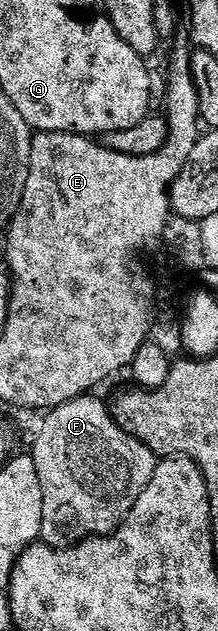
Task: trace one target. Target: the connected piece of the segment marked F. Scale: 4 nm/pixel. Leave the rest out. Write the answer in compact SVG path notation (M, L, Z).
M96 396L74 398L56 406L46 415L43 427L35 438L33 457L37 474L43 485L42 541L56 549L65 550L89 538L101 538L115 533L137 504L141 492L153 480L160 459L141 440L121 428L111 415L111 407Z

